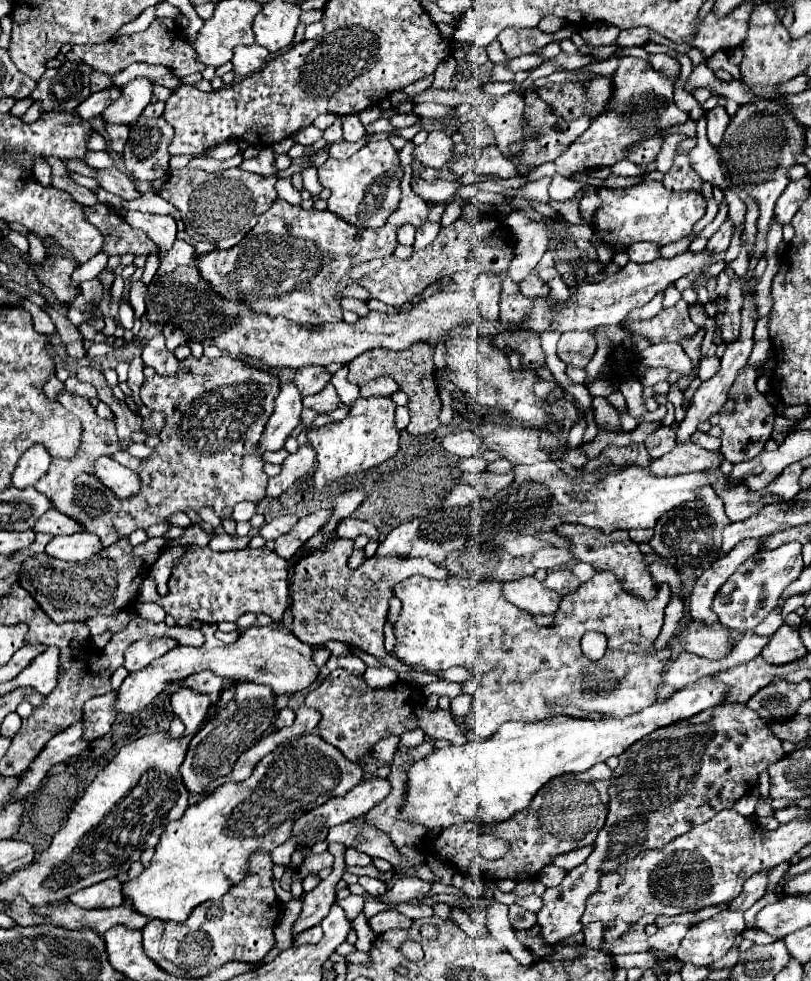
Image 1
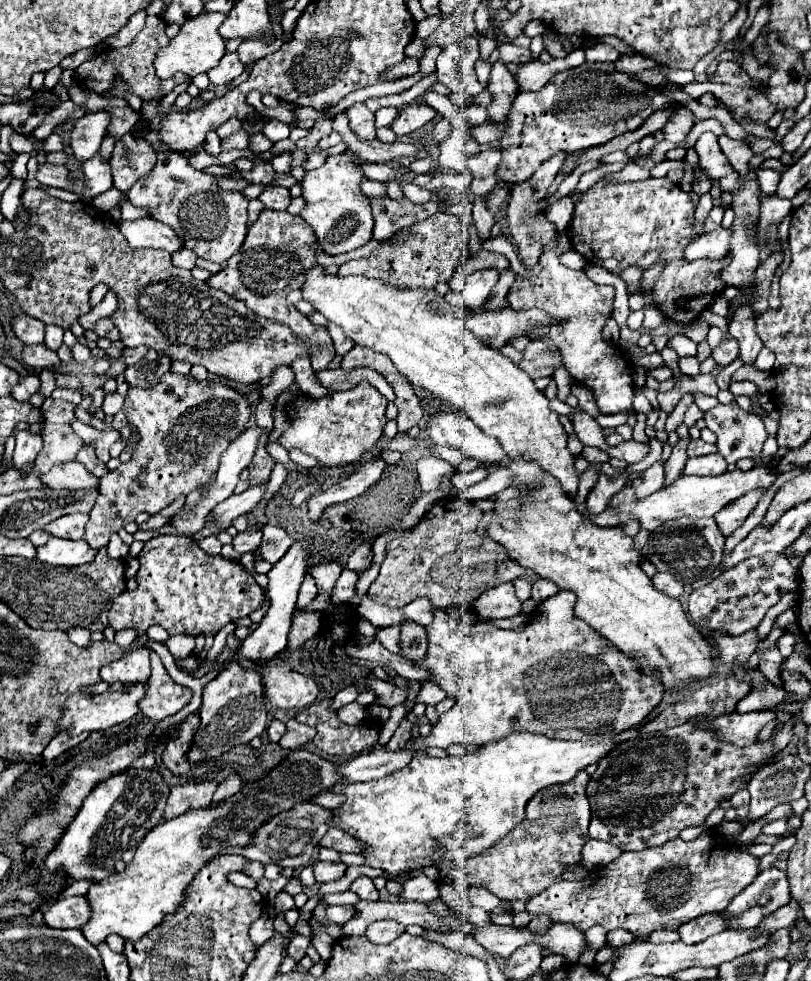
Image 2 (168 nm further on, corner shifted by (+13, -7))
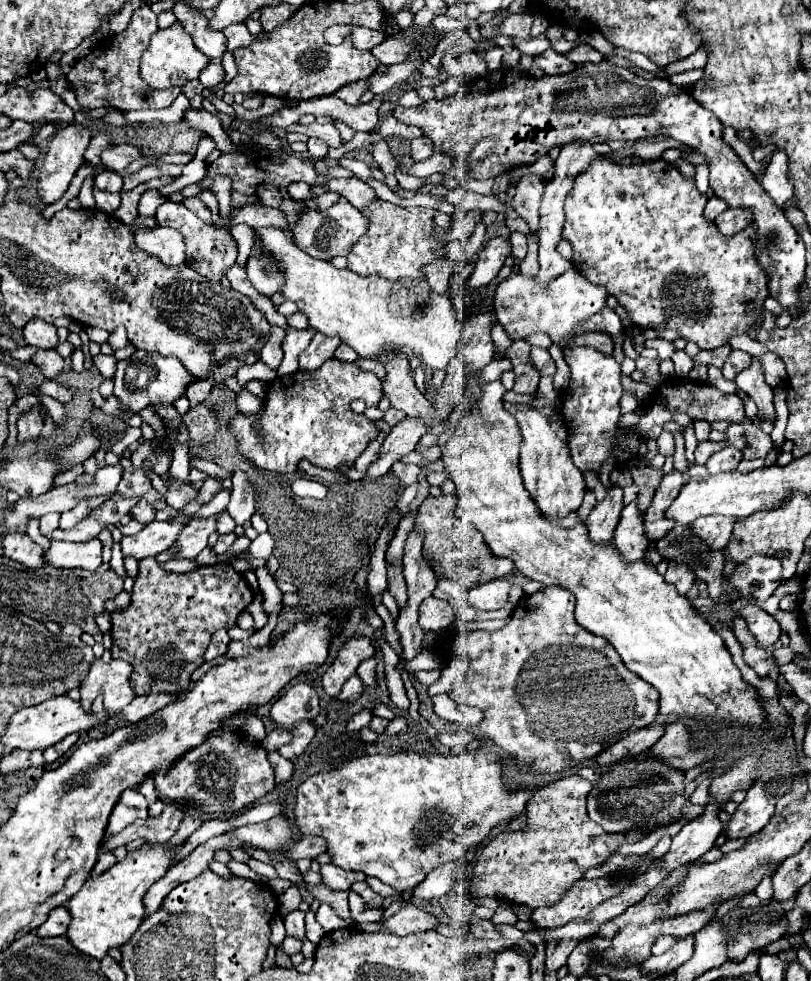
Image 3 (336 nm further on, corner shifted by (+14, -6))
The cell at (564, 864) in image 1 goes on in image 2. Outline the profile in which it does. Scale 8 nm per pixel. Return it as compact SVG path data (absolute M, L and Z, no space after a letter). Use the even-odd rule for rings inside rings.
M589 840L583 848L583 860L581 864L587 870L595 870L595 868L603 868L607 862L611 862L613 858L617 858L623 850L617 848L615 844L607 844L607 842L597 842L597 840Z

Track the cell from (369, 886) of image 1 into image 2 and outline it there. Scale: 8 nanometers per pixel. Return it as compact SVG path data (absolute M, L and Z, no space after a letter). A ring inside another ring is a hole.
M359 877L349 886L349 890L363 900L379 900L379 891L369 877Z

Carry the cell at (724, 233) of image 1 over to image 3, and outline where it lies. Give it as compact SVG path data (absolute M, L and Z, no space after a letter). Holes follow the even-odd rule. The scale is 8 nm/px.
M710 197L708 203L706 203L706 209L704 209L704 217L708 219L716 219L724 209L728 209L728 205L716 197Z

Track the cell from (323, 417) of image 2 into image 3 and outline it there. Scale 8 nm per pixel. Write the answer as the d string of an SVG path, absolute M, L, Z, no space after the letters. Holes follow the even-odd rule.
M330 359L316 371L296 371L270 383L264 411L260 415L264 439L258 439L252 429L254 417L244 417L238 413L230 425L238 439L240 453L262 469L294 473L298 459L302 457L316 467L336 469L344 463L354 463L366 445L378 435L378 427L364 413L354 413L350 409L354 399L378 403L382 399L380 379L374 373L362 371L356 363Z

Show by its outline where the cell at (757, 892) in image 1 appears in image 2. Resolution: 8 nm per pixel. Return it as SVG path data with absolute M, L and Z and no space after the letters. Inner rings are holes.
M709 914L709 916L699 916L689 924L683 924L679 928L679 936L685 944L699 944L701 940L723 930L725 930L725 918L721 914Z

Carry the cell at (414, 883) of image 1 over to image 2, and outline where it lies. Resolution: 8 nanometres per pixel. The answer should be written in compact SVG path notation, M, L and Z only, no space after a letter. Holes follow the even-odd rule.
M415 876L415 878L409 878L409 882L403 884L403 892L399 896L399 900L411 900L411 902L433 902L433 900L439 898L439 882L437 880L431 880L429 876Z

